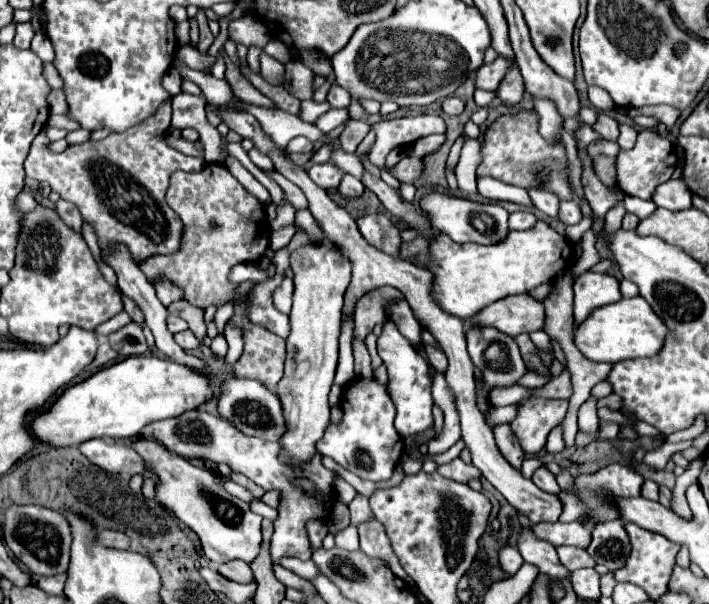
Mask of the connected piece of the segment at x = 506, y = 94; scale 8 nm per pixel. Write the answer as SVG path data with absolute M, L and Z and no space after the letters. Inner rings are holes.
M512 68L506 78L502 80L500 88L498 88L498 98L508 104L508 106L514 106L522 100L522 94L524 94L524 80L520 76L520 70L518 68Z

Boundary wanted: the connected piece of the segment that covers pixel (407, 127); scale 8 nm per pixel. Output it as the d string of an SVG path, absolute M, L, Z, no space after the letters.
M422 114L396 120L382 120L374 124L372 130L376 132L376 140L372 146L374 166L382 168L384 158L392 148L410 146L412 142L428 134L444 134L444 120L434 114Z

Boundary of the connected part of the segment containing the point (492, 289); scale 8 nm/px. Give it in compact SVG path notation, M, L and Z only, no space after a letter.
M536 222L532 230L510 232L502 244L456 244L450 236L440 234L430 240L430 264L434 274L432 296L438 306L462 320L470 318L484 306L510 294L524 294L548 282L558 270L568 268L572 260L572 244L552 230L546 222Z

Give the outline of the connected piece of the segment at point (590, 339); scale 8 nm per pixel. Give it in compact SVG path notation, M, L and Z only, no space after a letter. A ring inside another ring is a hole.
M642 296L622 298L616 304L596 308L576 330L576 348L594 362L620 362L628 358L654 356L666 336L666 326Z

